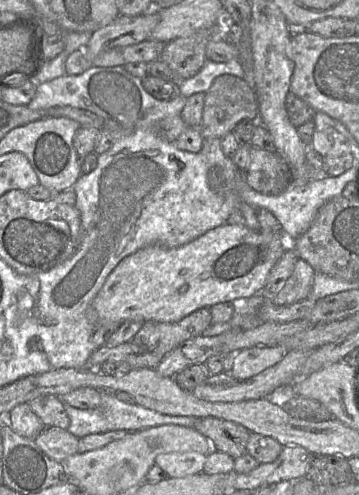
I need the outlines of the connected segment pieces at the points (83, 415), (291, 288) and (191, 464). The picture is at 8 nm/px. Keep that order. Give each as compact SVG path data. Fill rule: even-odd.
M97 389L101 395L101 403L94 409L79 409L63 402L65 412L70 420L69 427L66 429L78 438L90 434L98 434L116 430L126 430L129 432L147 429L165 424L176 424L181 426L193 427L198 420L192 416L173 416L162 414L155 410L145 408L137 404L127 404L119 401L116 396L116 390Z
M298 258L284 286L268 298L276 305L288 305L306 299L312 288L314 274L313 268L305 260Z
M170 452L160 454L155 458L159 466L170 478L182 478L203 471L207 455L199 452Z

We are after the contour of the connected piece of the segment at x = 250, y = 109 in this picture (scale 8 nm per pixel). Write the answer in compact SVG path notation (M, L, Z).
M222 75L214 79L210 88L204 93L202 119L197 128L203 137L222 139L232 133L242 120L258 120L258 105L254 90L243 80L233 75Z

